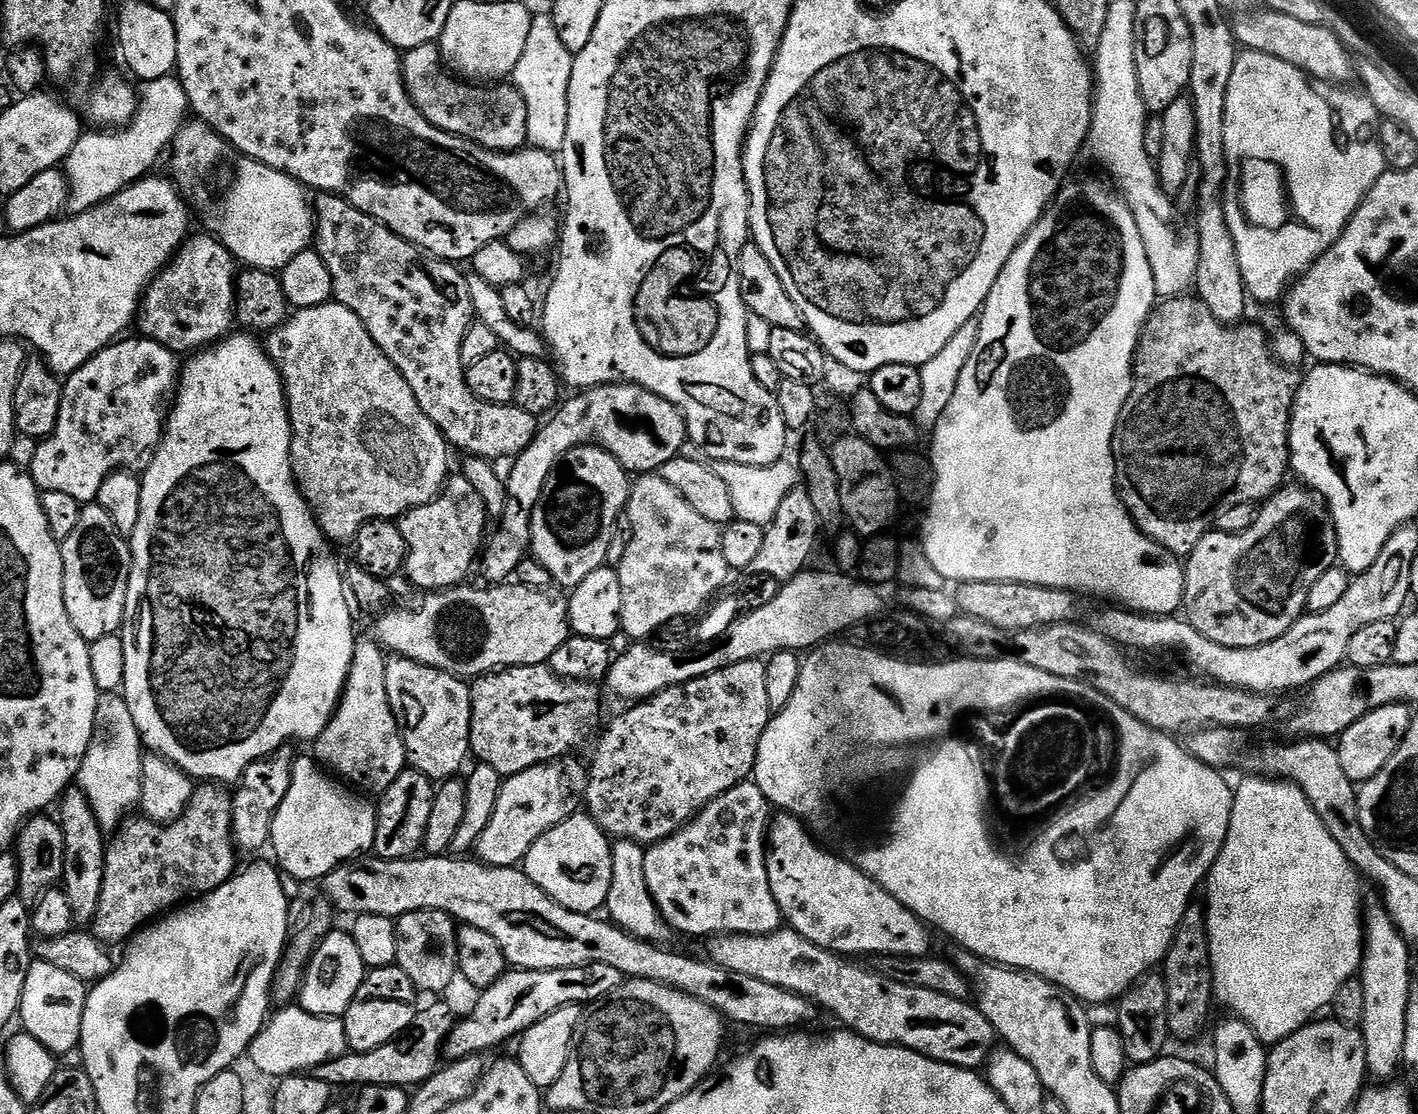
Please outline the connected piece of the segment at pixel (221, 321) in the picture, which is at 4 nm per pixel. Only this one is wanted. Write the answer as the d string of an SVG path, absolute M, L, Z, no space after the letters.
M189 235L180 245L180 251L173 256L161 272L156 273L140 301L138 328L141 337L158 342L177 354L195 354L203 349L219 344L233 331L236 324L236 278L238 261L226 250L226 246L215 235Z

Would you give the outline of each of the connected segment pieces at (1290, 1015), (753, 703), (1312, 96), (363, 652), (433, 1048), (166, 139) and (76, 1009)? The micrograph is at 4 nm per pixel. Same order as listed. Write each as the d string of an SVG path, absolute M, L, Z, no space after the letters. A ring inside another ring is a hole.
M1252 774L1247 777L1234 788L1232 797L1232 813L1230 814L1230 830L1226 834L1226 842L1222 846L1222 850L1218 854L1218 858L1214 862L1214 866L1208 871L1206 877L1206 889L1208 888L1208 908L1206 907L1206 923L1208 925L1208 949L1210 950L1210 958L1212 959L1212 994L1215 1003L1220 1003L1222 1007L1229 1008L1229 1013L1235 1014L1239 1019L1245 1020L1254 1030L1254 1034L1258 1034L1258 1038L1265 1046L1275 1046L1281 1040L1285 1040L1290 1034L1294 1034L1305 1024L1309 1023L1313 1018L1319 1017L1320 1012L1331 1005L1332 999L1338 994L1338 990L1347 981L1353 979L1360 971L1360 959L1364 956L1364 926L1362 923L1362 907L1360 908L1360 884L1362 885L1362 877L1351 862L1346 858L1346 854L1342 854L1342 846L1338 846L1338 842L1334 842L1334 838L1330 838L1330 830L1326 830L1326 826L1322 826L1322 818L1318 818L1318 814L1310 806L1310 802L1306 798L1306 794L1302 794L1302 790L1296 784L1292 784L1289 780L1273 780L1265 778L1259 774Z
M763 659L744 660L725 670L674 687L614 717L601 734L590 764L585 811L608 835L651 846L672 836L714 798L745 783L755 771L758 742L772 711Z
M1241 51L1236 57L1234 74L1230 74L1230 90L1226 90L1226 132L1224 153L1228 163L1228 183L1230 191L1224 197L1224 213L1230 226L1230 234L1236 243L1238 266L1244 279L1244 287L1253 301L1260 304L1272 304L1283 301L1290 285L1303 276L1317 258L1326 254L1330 246L1338 239L1344 228L1352 220L1352 215L1367 196L1369 190L1378 182L1378 178L1386 170L1382 146L1380 145L1380 111L1369 102L1367 95L1359 91L1347 92L1344 86L1329 84L1323 80L1314 80L1302 70L1290 66L1290 62L1282 62L1282 58L1270 58L1270 54Z
M357 639L340 705L336 707L336 713L326 730L322 730L314 742L314 756L329 773L335 774L341 781L357 789L365 788L360 789L365 793L382 794L394 782L394 778L398 778L398 774L405 772L408 755L400 727L392 713L390 698L386 694L388 660L385 649L375 639L367 639Z
M432 1004L429 1008L421 1007L414 1022L395 1042L378 1046L378 1050L369 1052L347 1051L337 1060L327 1060L322 1066L314 1069L314 1074L322 1082L340 1088L352 1088L377 1084L387 1088L411 1089L426 1082L442 1064L444 1039L456 1027L458 1016L452 1013L448 1004Z
M170 75L163 76L162 79L145 81L139 87L135 118L132 119L131 123L121 129L85 131L67 156L62 165L69 188L67 211L71 215L84 213L113 197L114 194L120 193L122 189L128 188L137 180L143 179L153 169L151 167L157 162L162 152L165 153L171 147L177 133L187 121L189 110L185 88L179 77Z
M36 960L26 974L26 986L22 990L22 1002L18 1013L19 1023L24 1023L23 1031L32 1035L56 1058L62 1058L67 1052L75 1053L80 1047L82 1034L82 1014L86 1010L88 988L74 974L66 974L66 970L58 970L58 966L50 966L50 962Z

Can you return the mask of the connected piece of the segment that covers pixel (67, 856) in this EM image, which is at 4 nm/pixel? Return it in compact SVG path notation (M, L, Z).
M78 786L69 787L58 801L58 823L64 839L64 878L62 890L70 902L72 923L76 926L91 925L94 914L98 910L98 898L102 894L102 878L104 877L104 853L106 851L105 831L98 826L98 818L94 818L94 810L90 810L90 802L86 794Z

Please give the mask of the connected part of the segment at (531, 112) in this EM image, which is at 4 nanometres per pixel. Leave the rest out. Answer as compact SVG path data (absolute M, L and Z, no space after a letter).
M533 15L526 50L522 50L522 58L518 58L518 66L511 74L515 88L526 102L526 130L531 147L553 154L559 153L564 147L573 59L574 55L562 46L562 41L558 38L551 15Z

